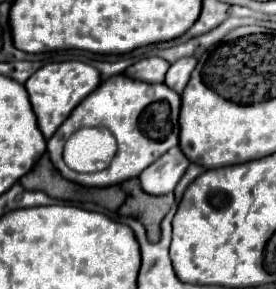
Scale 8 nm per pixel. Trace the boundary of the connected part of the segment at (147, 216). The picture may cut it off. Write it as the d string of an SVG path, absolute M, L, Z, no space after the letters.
M130 179L122 183L122 189L126 191L126 201L118 209L120 215L130 215L138 219L146 227L146 235L152 243L158 241L160 237L160 221L164 215L170 211L174 203L174 195L162 195L162 197L152 197L142 191L138 179Z

